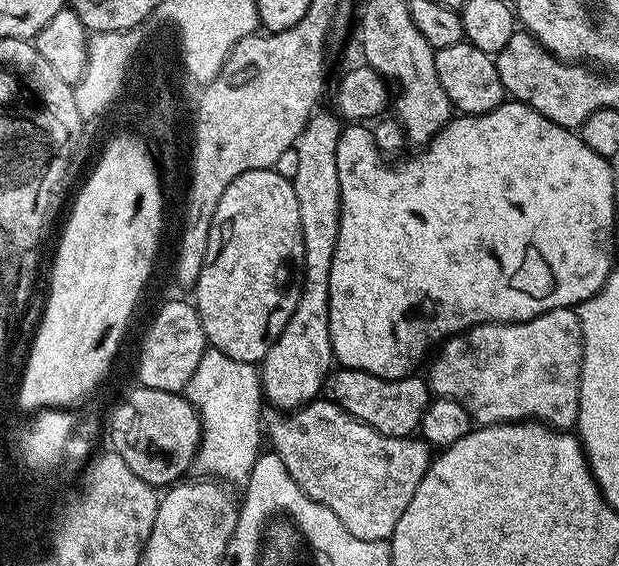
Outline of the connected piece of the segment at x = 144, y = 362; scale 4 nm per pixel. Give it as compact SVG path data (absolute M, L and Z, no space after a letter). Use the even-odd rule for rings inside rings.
M168 301L157 311L156 318L153 319L152 326L140 345L140 358L136 361L137 382L158 391L184 391L205 350L204 328L199 315L196 314L195 304Z

